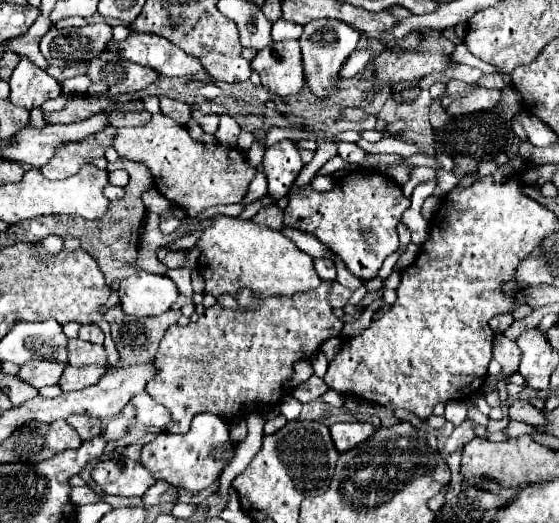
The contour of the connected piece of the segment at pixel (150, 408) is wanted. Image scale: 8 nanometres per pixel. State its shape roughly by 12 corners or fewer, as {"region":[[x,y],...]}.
{"region":[[145,391],[131,397],[135,421],[163,429],[169,411]]}

